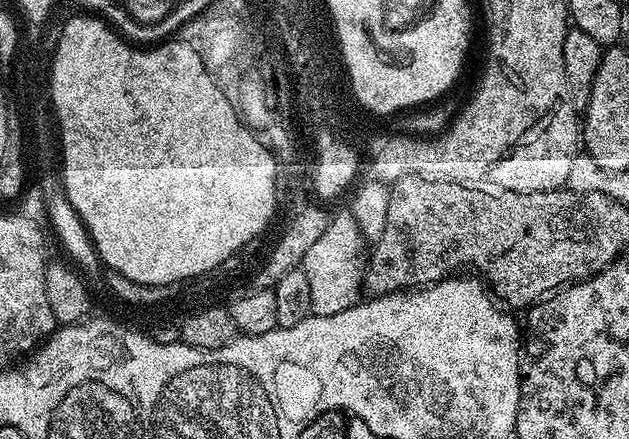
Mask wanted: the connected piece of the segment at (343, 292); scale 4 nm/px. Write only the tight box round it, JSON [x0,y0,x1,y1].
[302,213,366,315]

